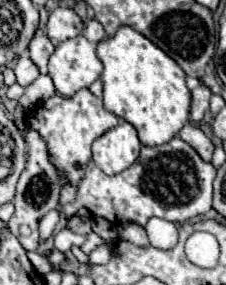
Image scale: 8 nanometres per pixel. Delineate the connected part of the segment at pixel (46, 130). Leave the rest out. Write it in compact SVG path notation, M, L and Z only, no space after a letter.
M88 88L78 90L72 98L64 98L60 94L52 96L50 100L46 100L44 104L40 104L36 110L30 112L28 116L28 126L38 130L40 136L48 142L48 150L52 156L52 162L58 166L60 172L64 172L70 180L68 186L62 188L62 196L60 196L60 204L68 204L74 200L76 196L76 184L80 182L84 168L90 160L90 146L92 142L102 136L104 132L108 132L110 128L118 126L118 116L114 116L112 112L108 112L102 104L102 98L96 98Z

